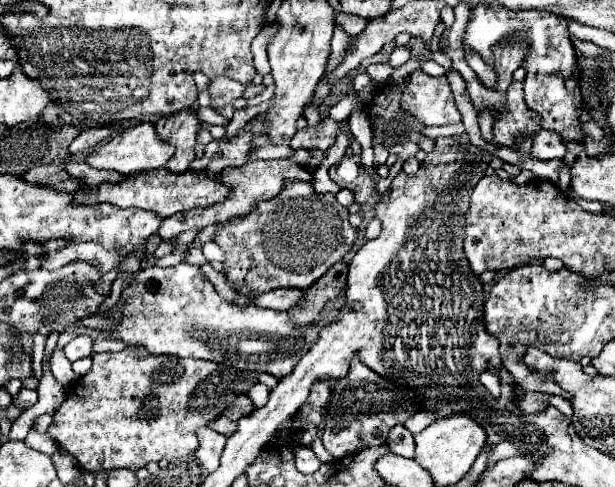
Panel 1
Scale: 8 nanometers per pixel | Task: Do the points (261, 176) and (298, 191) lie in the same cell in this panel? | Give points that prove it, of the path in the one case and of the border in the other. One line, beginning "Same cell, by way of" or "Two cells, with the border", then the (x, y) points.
Two cells, with the border (222, 224), (237, 217), (247, 216), (255, 208), (255, 205), (274, 199), (274, 196), (282, 192), (287, 181), (312, 183)

